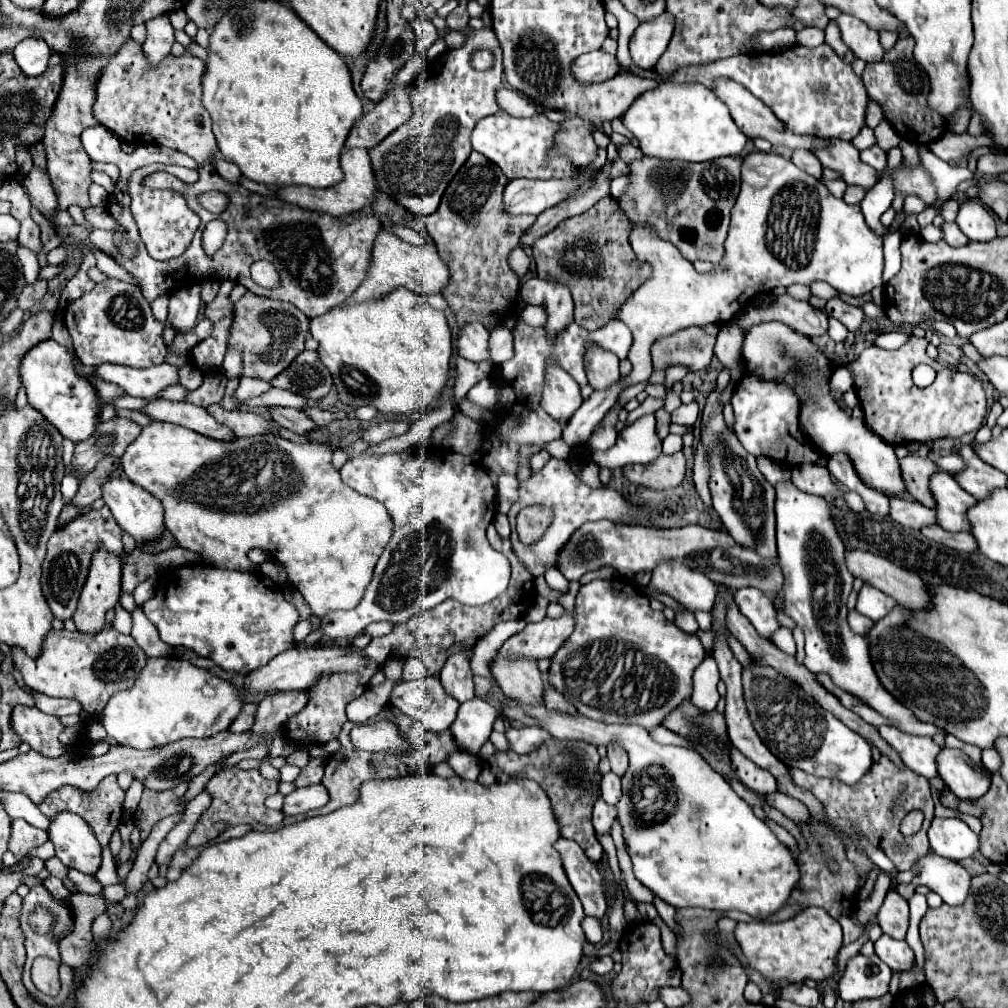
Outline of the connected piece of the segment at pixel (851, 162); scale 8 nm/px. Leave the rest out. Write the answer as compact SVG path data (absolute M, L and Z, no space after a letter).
M827 141L827 147L819 147L817 151L813 151L825 167L839 171L847 185L861 185L871 189L877 183L877 171L859 159L859 151L851 141Z

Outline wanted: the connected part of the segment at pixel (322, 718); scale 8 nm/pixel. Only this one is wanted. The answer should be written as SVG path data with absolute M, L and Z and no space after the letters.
M365 667L365 671L357 671L357 673L339 673L339 675L331 675L331 677L323 677L319 683L315 683L311 687L311 699L309 703L303 707L303 711L299 711L297 715L293 715L287 723L287 737L291 741L303 739L307 735L313 735L317 743L327 743L331 739L335 739L343 727L343 723L347 721L345 717L345 705L353 699L357 699L367 687L369 687L369 679L375 673L375 667Z

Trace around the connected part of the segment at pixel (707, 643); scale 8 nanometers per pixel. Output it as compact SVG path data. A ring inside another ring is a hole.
M709 629L709 631L697 631L697 637L701 639L701 645L703 645L703 649L705 649L705 653L713 653L715 651L715 635L713 635L713 631Z

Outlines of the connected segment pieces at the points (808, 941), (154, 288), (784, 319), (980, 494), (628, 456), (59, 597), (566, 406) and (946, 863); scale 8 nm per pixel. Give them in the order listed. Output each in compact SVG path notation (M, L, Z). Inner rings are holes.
M807 907L795 917L781 923L737 923L735 937L743 949L749 967L763 973L763 977L769 983L779 977L785 977L791 983L799 983L803 979L813 979L813 981L829 979L835 973L835 955L841 949L841 925L821 907Z
M151 145L151 147L153 147L153 149L151 149L151 155L161 155L161 157L155 159L155 161L165 161L165 163L169 163L169 165L183 165L183 167L191 167L191 169L201 169L201 171L199 171L199 181L197 181L197 183L189 183L189 185L185 185L185 183L179 181L175 175L169 175L169 173L164 171L153 173L143 180L145 187L173 189L173 191L185 193L185 197L189 199L189 207L201 217L201 225L199 225L199 229L195 231L195 239L191 241L191 247L189 247L181 257L177 257L177 259L169 259L169 261L151 259L151 255L147 253L147 249L143 247L139 231L137 231L137 223L135 223L135 219L133 219L133 215L131 215L129 209L121 209L121 211L113 217L113 219L117 221L117 225L123 227L123 231L93 229L91 235L89 235L91 243L93 243L97 249L101 249L103 253L111 255L129 275L133 275L133 277L139 281L139 287L141 287L141 291L143 291L143 297L145 297L149 303L153 303L153 301L155 301L157 297L161 297L161 295L171 293L171 289L183 287L185 281L191 279L191 277L187 275L187 271L212 271L210 278L219 277L215 279L219 281L221 281L220 271L227 271L227 279L229 279L229 281L241 283L241 285L247 287L251 293L265 295L265 297L271 297L271 299L291 301L291 303L293 303L295 307L299 307L305 315L315 317L315 315L321 315L323 311L329 311L331 307L343 303L343 301L359 287L359 283L363 281L363 275L365 275L367 263L369 263L371 243L373 243L377 231L381 229L381 223L379 223L379 219L377 219L375 215L371 215L371 217L361 215L361 217L357 217L353 223L347 223L347 221L345 221L347 215L343 215L343 217L331 217L331 215L325 215L325 213L319 213L319 211L307 211L307 209L303 209L303 207L299 207L299 205L285 203L285 201L281 203L281 201L277 201L277 199L273 199L273 197L263 197L263 195L251 193L251 191L247 191L247 189L241 187L241 185L237 187L237 185L233 185L233 183L227 183L223 177L219 177L219 175L213 171L211 165L207 165L207 167L197 167L197 163L195 163L189 155L185 155L185 153L179 153L179 151L175 151L175 149L167 149L167 147L161 147L161 145ZM203 189L205 189L205 191L215 189L215 191L229 193L229 217L213 215L213 213L207 213L207 211L201 211L201 209L199 209L199 205L197 205L197 201L195 201L195 195L197 195L199 191L203 191ZM211 219L223 219L223 221L227 223L227 227L229 227L229 235L227 235L223 247L221 247L213 257L207 257L207 255L203 253L203 249L201 249L201 233L203 233L205 225L207 225ZM123 239L133 241L133 243L137 245L137 255L135 255L135 257L129 259L129 257L125 257L125 255L119 251L119 243L121 243ZM259 259L271 261L271 263L275 265L275 269L277 269L277 273L281 275L281 281L279 281L279 285L277 285L275 289L259 287L259 285L251 279L249 267L251 267L253 261L259 261Z
M781 295L767 309L747 309L735 321L743 331L747 331L747 327L759 321L781 321L781 323L789 323L791 329L809 337L825 335L829 327L827 315L823 311L813 309L807 301L797 301L789 295Z
M963 445L959 449L959 457L965 461L965 469L957 471L953 477L975 499L983 499L995 487L1005 487L1007 485L1007 475L1003 471L987 465L985 461L981 461L973 453L971 445Z
M643 415L625 427L617 443L607 451L593 453L599 467L623 467L633 463L649 463L661 453L661 439L655 433L655 415Z
M109 507L89 511L85 515L79 515L71 523L55 529L47 543L47 555L43 561L43 573L41 573L41 589L43 597L51 609L51 613L65 621L73 615L77 607L77 599L81 593L81 587L87 579L87 571L91 565L91 557L95 551L105 549L117 557L123 555L123 543L121 543L121 527L115 523L115 517L111 515Z
M551 365L547 371L547 387L543 389L543 409L553 419L565 423L581 403L583 399L579 395L579 385L559 367Z
M929 851L925 857L919 859L921 871L913 879L915 885L927 885L931 891L941 895L947 905L963 905L969 889L971 889L971 875L965 867L955 861L943 859Z

